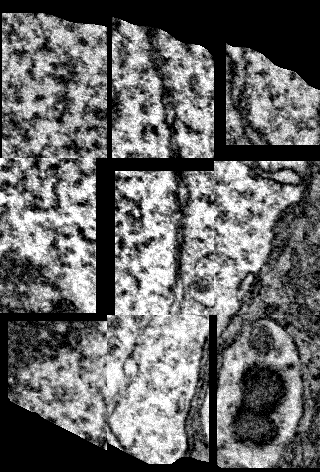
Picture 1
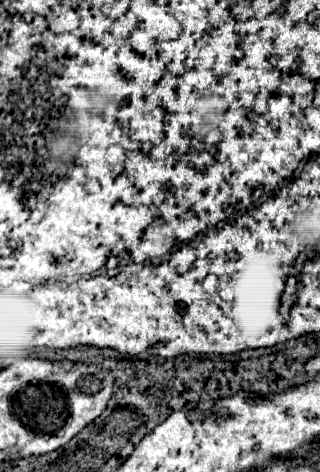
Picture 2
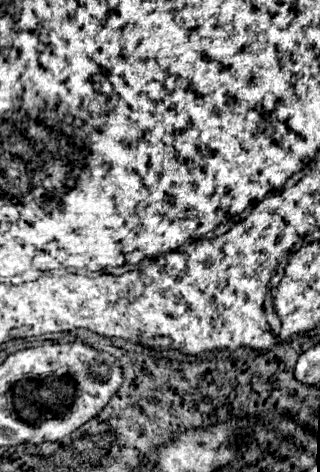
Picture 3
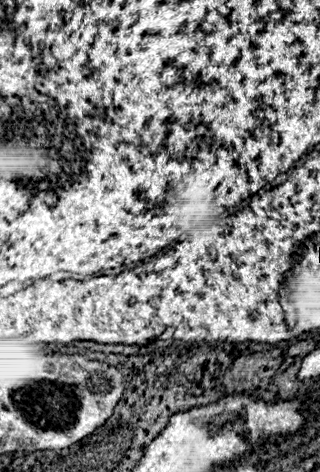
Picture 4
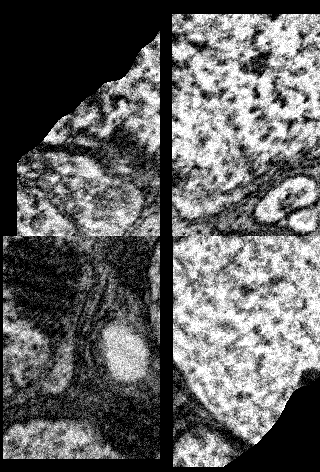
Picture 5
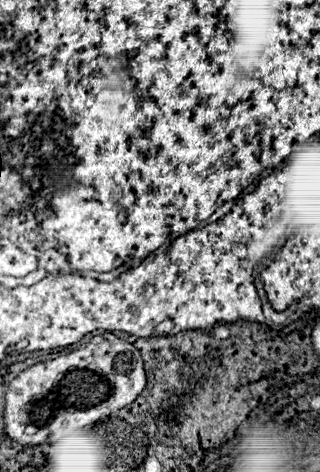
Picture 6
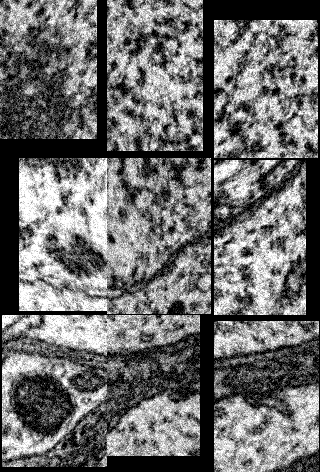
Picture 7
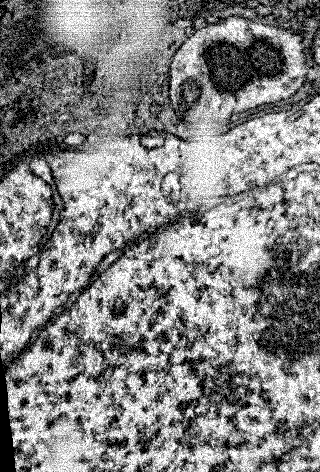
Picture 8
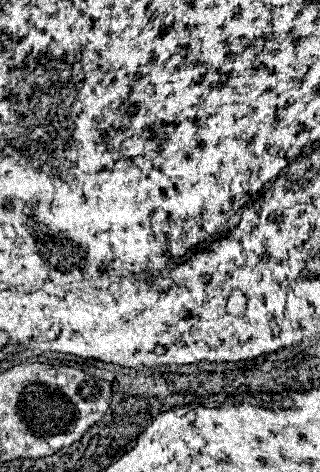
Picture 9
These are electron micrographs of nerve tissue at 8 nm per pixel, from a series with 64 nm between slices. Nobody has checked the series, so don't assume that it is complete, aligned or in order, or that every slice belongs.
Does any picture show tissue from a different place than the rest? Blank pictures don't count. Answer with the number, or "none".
5

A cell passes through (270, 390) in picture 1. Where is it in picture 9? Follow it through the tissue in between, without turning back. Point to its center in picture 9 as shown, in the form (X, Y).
(32, 409)

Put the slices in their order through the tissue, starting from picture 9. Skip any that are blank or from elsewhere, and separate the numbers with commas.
9, 7, 2, 4, 3, 1, 8, 6

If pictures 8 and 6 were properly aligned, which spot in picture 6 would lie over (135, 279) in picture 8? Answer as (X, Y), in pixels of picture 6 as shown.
(190, 199)

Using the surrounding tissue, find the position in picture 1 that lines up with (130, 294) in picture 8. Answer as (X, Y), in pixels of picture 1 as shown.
(138, 188)

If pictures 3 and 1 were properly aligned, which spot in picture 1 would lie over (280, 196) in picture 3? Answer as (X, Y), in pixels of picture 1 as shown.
(181, 120)

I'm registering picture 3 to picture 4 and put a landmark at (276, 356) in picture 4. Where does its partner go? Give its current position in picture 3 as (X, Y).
(270, 360)

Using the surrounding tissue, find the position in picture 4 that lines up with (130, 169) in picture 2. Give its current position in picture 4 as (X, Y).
(135, 176)

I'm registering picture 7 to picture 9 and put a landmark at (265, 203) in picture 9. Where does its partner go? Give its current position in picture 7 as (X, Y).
(270, 207)

